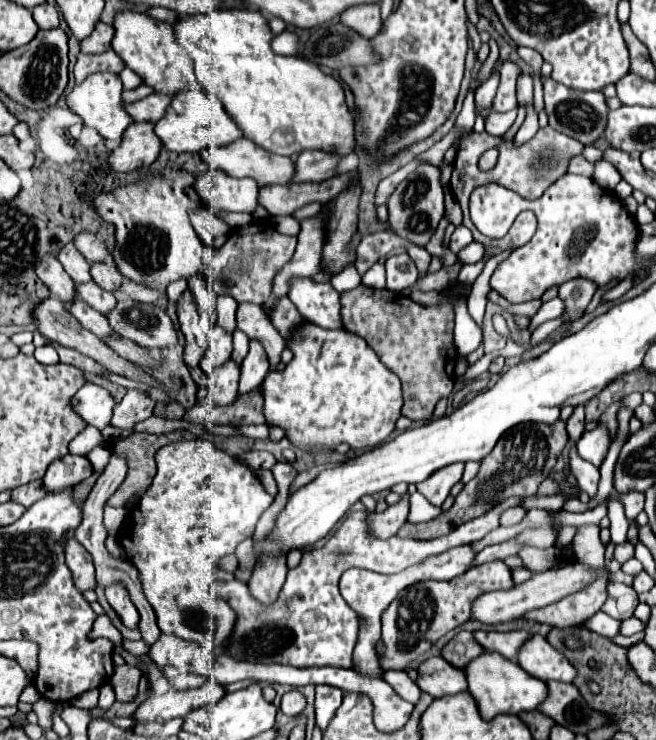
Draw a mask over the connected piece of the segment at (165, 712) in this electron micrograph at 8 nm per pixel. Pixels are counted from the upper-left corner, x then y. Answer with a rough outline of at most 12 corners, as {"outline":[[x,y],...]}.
{"outline":[[208,678],[194,690],[170,690],[140,704],[136,722],[172,720],[226,694]]}

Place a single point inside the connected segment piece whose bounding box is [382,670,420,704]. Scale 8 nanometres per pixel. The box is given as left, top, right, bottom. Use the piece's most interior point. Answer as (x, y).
(398, 679)

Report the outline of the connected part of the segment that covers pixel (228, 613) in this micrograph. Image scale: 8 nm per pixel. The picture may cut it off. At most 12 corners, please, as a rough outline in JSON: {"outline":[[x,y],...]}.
{"outline":[[198,438],[118,530],[160,630],[212,652],[218,560],[274,498]]}

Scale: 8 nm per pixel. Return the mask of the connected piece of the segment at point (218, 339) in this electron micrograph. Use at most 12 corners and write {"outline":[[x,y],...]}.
{"outline":[[218,324],[210,332],[204,362],[210,368],[232,356],[232,336]]}

